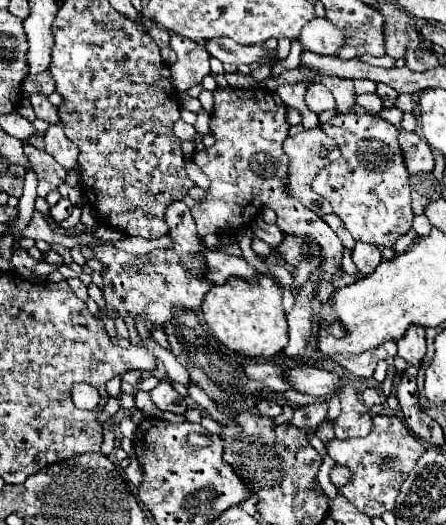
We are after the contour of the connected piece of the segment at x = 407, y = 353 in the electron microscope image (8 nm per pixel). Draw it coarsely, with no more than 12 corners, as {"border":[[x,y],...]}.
{"border":[[411,325],[397,341],[399,355],[419,365],[425,355],[425,329]]}

